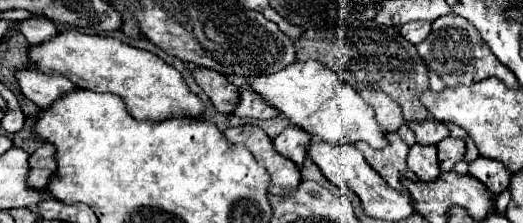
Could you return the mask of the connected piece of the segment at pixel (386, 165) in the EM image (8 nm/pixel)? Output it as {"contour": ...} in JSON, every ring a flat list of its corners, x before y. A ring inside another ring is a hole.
{"contour":[[388,133,388,147,376,151,368,147,368,143,356,143,356,147,364,153,366,161,374,167,374,171,383,177,387,175,385,171,408,171,406,165,406,155,408,155,408,145,398,137,398,133]]}

